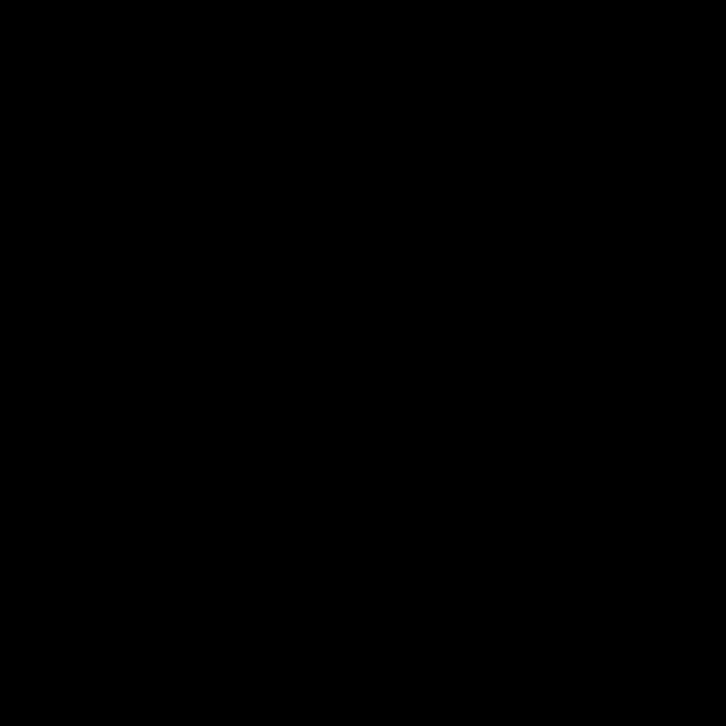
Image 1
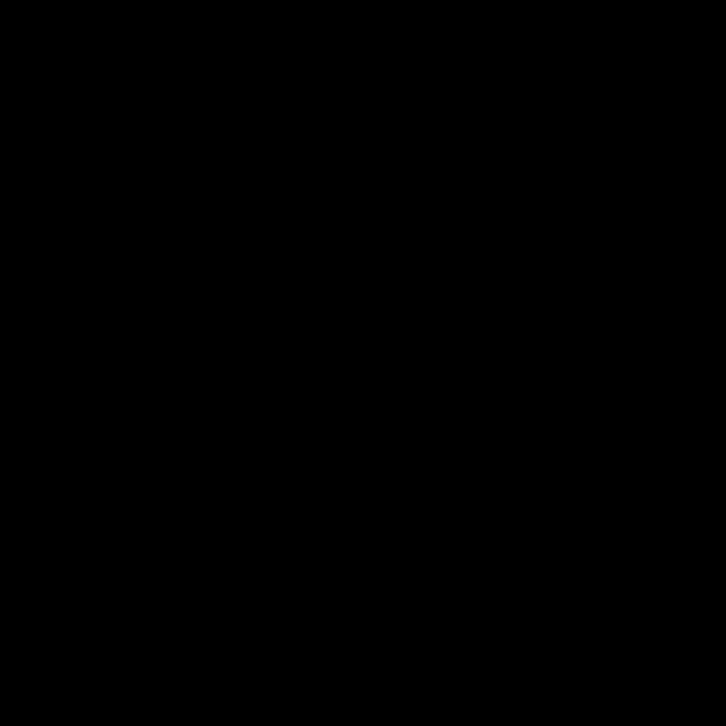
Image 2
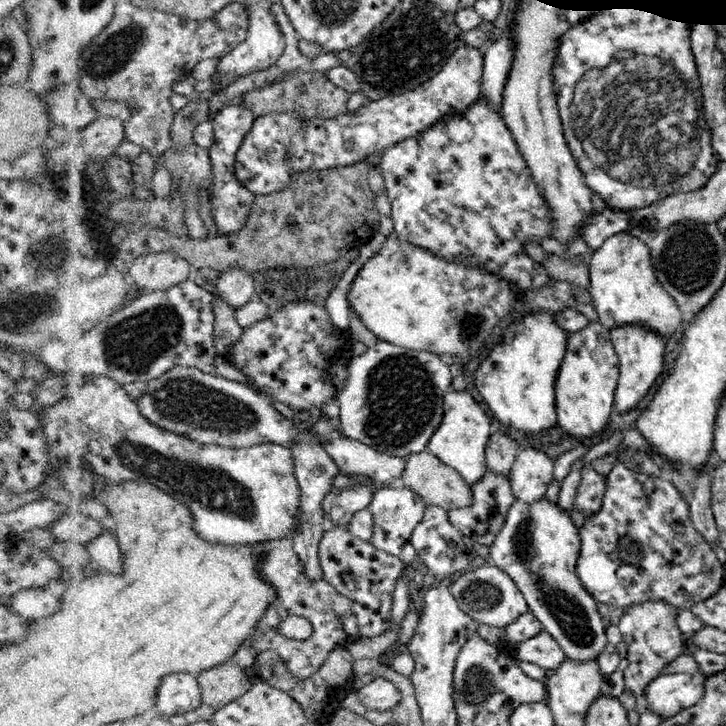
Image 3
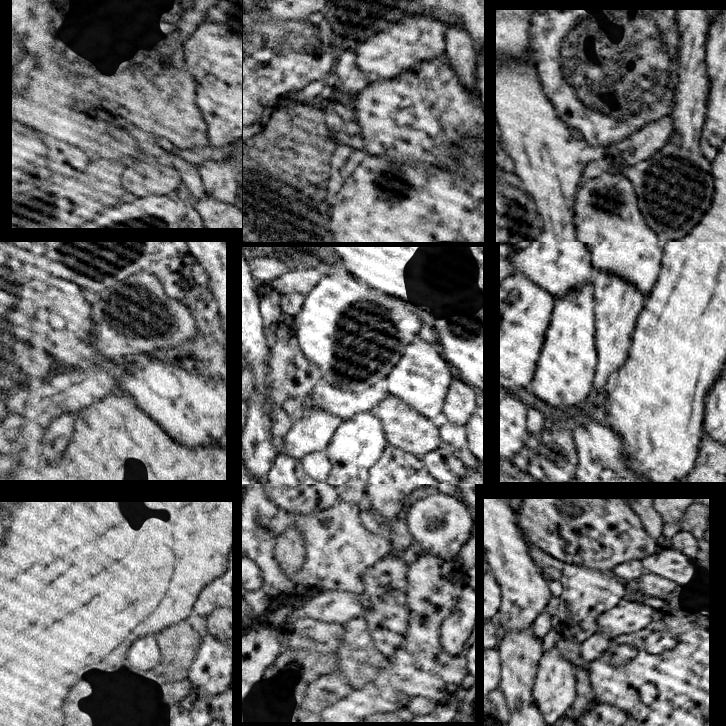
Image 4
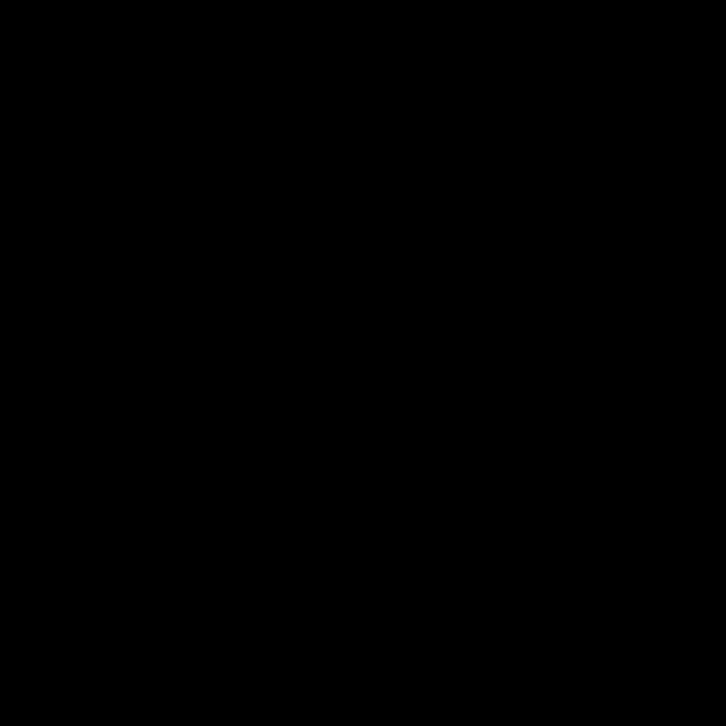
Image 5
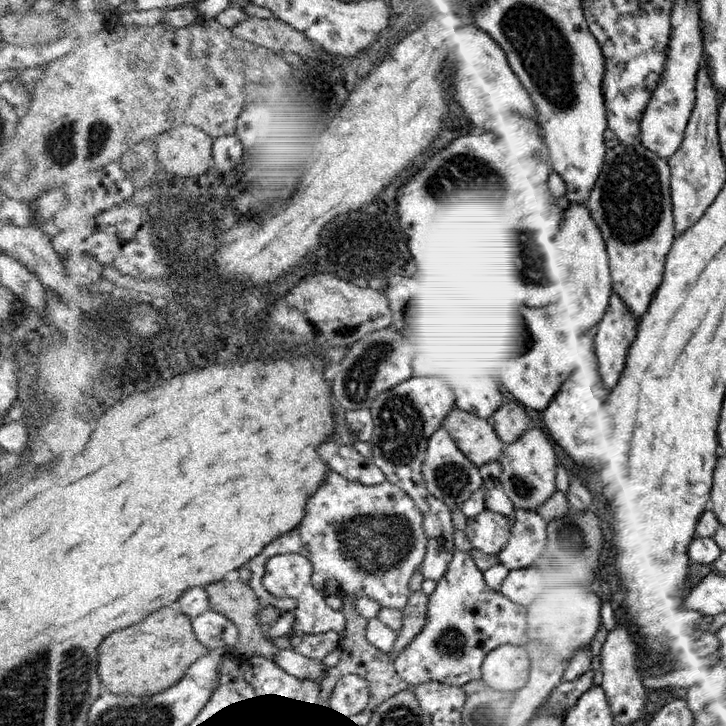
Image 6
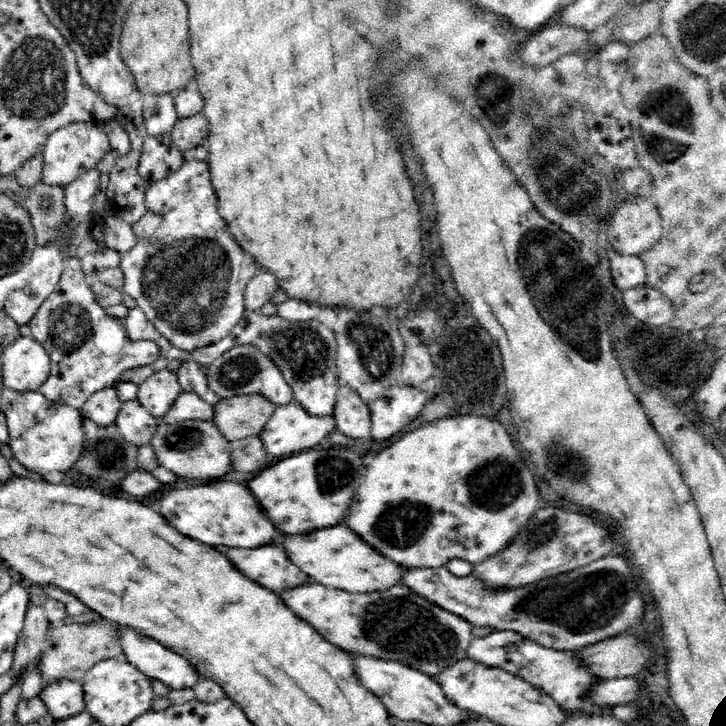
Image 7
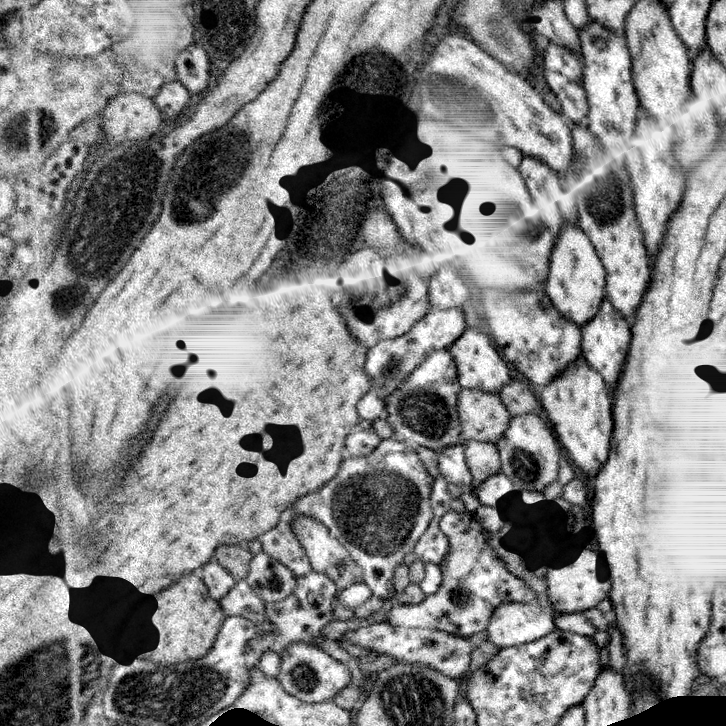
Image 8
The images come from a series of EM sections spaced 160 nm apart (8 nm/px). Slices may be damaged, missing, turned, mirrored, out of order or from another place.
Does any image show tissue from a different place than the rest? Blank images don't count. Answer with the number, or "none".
none

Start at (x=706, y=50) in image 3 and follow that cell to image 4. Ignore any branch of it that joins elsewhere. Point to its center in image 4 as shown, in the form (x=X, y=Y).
(x=676, y=186)

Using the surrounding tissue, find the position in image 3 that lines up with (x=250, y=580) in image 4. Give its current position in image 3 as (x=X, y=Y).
(x=309, y=642)

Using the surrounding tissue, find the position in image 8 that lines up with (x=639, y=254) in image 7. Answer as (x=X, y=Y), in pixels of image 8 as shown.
(x=157, y=114)

